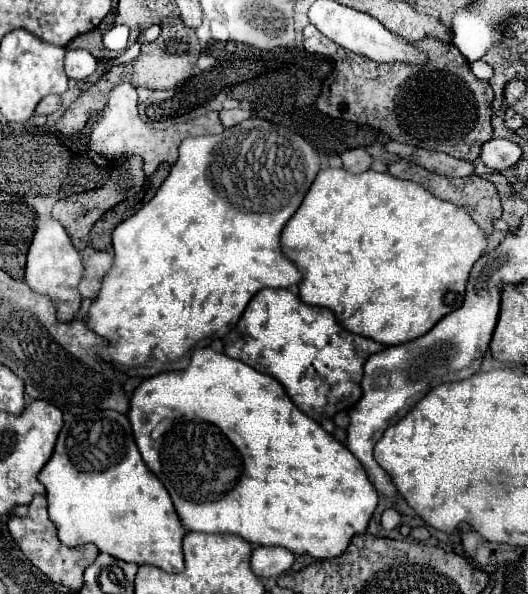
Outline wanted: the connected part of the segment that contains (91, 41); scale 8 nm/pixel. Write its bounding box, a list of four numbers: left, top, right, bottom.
[68,30,110,60]

